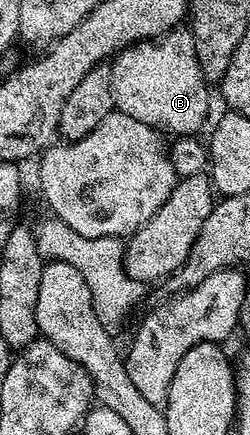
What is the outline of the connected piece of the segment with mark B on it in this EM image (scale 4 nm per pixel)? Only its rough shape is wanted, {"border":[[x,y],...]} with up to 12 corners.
{"border":[[192,30],[110,61],[119,112],[196,135],[209,82]]}

